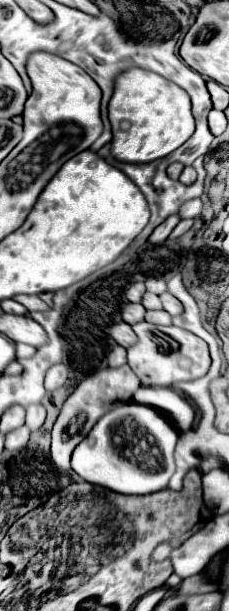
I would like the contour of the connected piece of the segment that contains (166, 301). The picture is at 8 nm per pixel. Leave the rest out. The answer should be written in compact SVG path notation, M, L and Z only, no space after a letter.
M163 293L161 295L161 301L163 301L163 309L171 315L171 317L175 317L175 315L181 315L181 311L183 311L183 307L181 307L181 303L173 297L173 295L169 295L169 293Z

